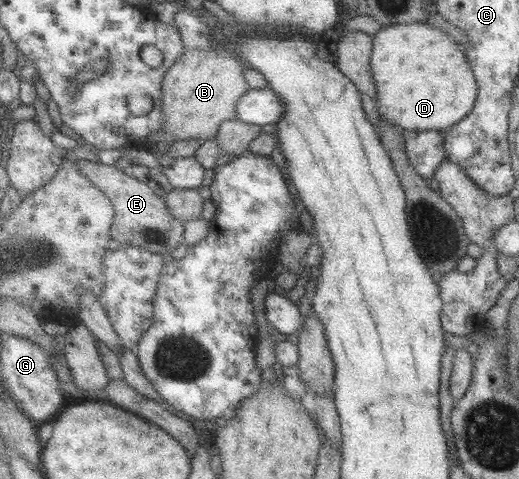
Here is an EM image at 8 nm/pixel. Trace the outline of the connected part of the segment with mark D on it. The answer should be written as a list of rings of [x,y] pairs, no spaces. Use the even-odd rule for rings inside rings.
[[[427,23],[393,24],[372,37],[371,69],[380,118],[400,131],[445,130],[463,120],[475,107],[478,85],[463,46]]]

